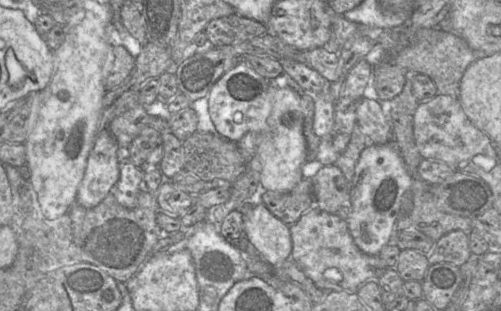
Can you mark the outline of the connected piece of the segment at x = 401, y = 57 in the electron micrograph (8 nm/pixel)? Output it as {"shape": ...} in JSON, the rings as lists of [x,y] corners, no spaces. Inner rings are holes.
{"shape":[[[407,25],[383,29],[382,34],[376,39],[375,44],[385,50],[385,59],[392,64],[407,70],[429,76],[437,87],[438,94],[449,95],[459,100],[460,82],[467,67],[476,60],[476,52],[467,42],[453,33],[439,26],[433,28],[418,29],[411,35],[411,41],[407,41],[405,32]]]}

